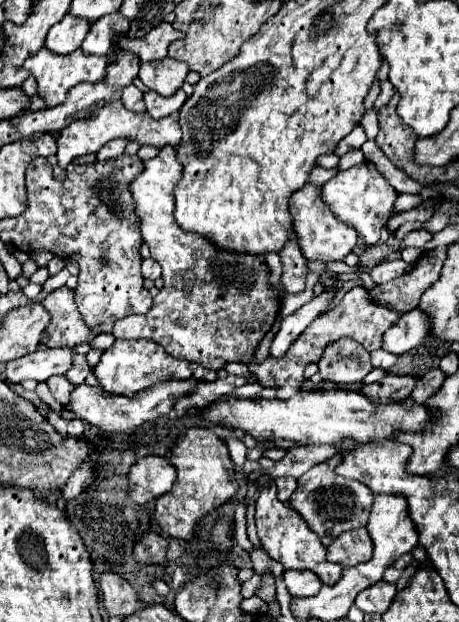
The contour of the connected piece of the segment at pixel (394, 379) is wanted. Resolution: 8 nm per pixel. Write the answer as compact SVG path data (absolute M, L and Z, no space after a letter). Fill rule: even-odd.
M387 374L381 382L375 382L375 384L365 384L363 386L363 394L369 396L373 402L375 400L403 400L407 398L415 384L417 384L417 376L411 376L411 374Z

